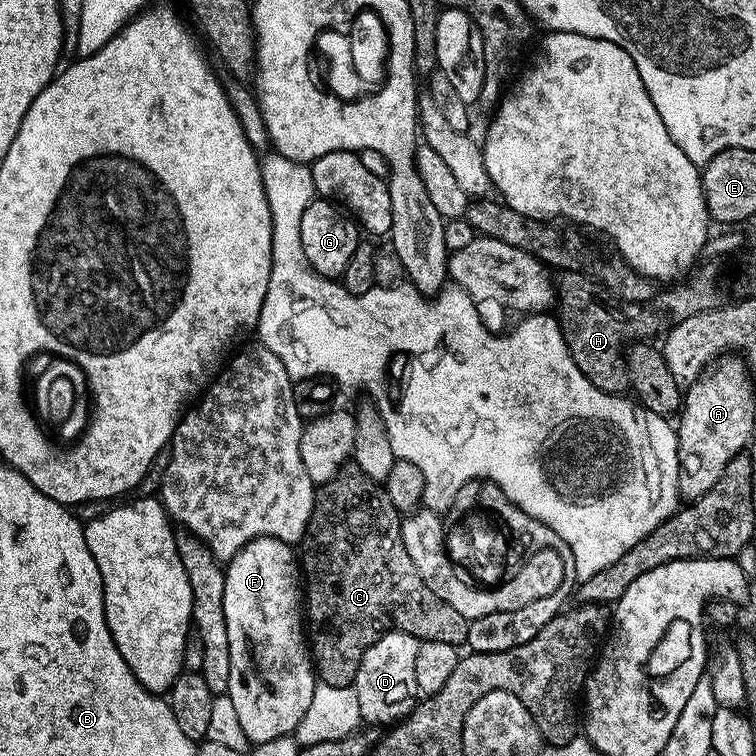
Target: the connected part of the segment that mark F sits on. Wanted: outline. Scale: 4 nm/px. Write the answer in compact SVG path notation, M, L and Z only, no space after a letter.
M256 536L250 542L246 542L246 546L242 546L242 550L238 550L234 554L234 558L227 561L224 568L226 638L230 638L230 682L226 694L230 698L230 702L234 702L234 711L238 713L242 731L246 734L249 745L252 746L262 742L274 742L274 738L293 735L298 722L302 722L302 714L306 714L306 709L310 706L310 698L314 698L314 690L318 683L318 677L312 662L310 644L306 639L306 612L302 607L302 568L297 560L298 552L293 545L282 542L273 536Z

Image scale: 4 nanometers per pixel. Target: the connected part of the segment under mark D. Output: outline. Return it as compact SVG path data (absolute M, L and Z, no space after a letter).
M393 630L379 636L364 651L354 687L358 694L358 706L355 711L360 713L361 721L365 725L392 726L412 713L418 703L414 682L414 657L418 655L419 645L420 641L410 634Z

